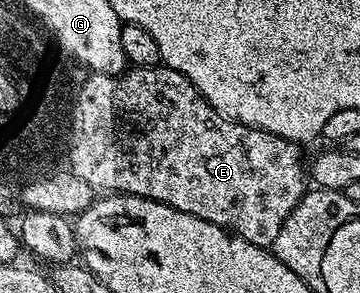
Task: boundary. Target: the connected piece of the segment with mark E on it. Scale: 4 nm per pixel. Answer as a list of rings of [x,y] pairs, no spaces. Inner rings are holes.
[[[159,63],[157,65],[151,65],[149,67],[130,67],[127,68],[127,70],[127,73],[118,73],[115,75],[115,77],[113,77],[113,75],[110,73],[106,73],[107,71],[94,71],[89,74],[90,78],[85,78],[85,80],[82,81],[84,90],[78,104],[77,129],[74,130],[74,144],[72,144],[72,149],[70,150],[70,152],[68,152],[67,155],[64,156],[65,160],[68,162],[69,170],[80,176],[81,179],[91,182],[95,190],[105,191],[110,195],[118,194],[129,195],[131,197],[147,197],[148,199],[152,199],[153,201],[164,203],[165,205],[172,207],[176,211],[184,211],[188,215],[196,215],[200,219],[204,219],[205,221],[212,223],[213,225],[219,225],[219,227],[221,227],[221,229],[225,229],[226,232],[233,233],[235,237],[243,237],[245,241],[252,243],[253,245],[260,245],[263,247],[273,246],[276,235],[280,233],[280,227],[284,223],[284,219],[288,219],[290,212],[292,212],[292,210],[294,210],[296,206],[298,206],[300,199],[308,191],[308,173],[304,168],[304,161],[302,165],[302,153],[300,150],[298,150],[301,149],[299,142],[289,141],[288,139],[284,139],[283,137],[277,137],[276,134],[270,133],[266,129],[254,129],[251,127],[251,125],[242,125],[238,121],[229,121],[227,117],[221,117],[221,115],[218,114],[217,108],[215,108],[215,106],[213,105],[209,105],[208,102],[198,94],[198,88],[194,86],[186,76],[184,76],[180,71],[169,69],[167,65]]]

